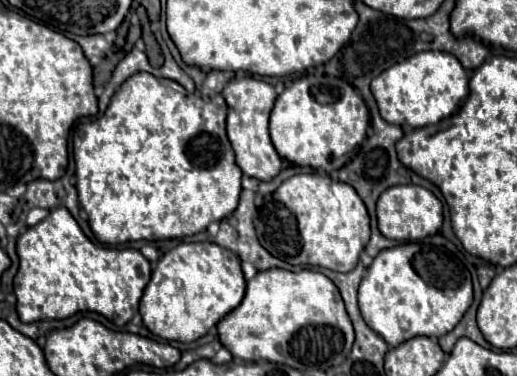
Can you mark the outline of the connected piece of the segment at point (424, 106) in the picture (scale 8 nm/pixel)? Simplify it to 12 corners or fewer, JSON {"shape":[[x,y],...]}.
{"shape":[[422,51],[382,71],[382,119],[426,127],[468,99],[462,63]]}

